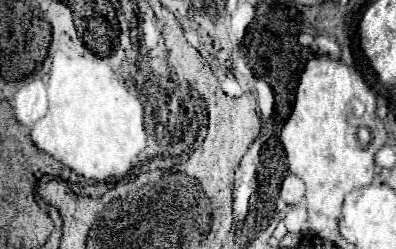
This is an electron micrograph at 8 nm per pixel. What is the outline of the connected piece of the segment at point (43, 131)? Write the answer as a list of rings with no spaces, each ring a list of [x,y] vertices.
[[[59,44],[59,48],[49,48],[49,54],[51,54],[51,70],[49,70],[47,88],[45,88],[43,80],[33,80],[37,94],[47,94],[47,90],[49,90],[49,112],[47,112],[45,118],[37,120],[37,122],[33,124],[33,128],[31,128],[31,140],[33,140],[33,144],[35,144],[39,150],[51,154],[55,160],[59,160],[59,162],[63,162],[65,166],[69,166],[73,172],[77,172],[77,174],[81,174],[81,176],[85,176],[85,178],[89,178],[89,180],[101,180],[101,182],[107,182],[109,178],[123,178],[123,176],[129,172],[129,168],[131,168],[133,158],[137,158],[137,156],[141,158],[139,162],[147,162],[148,160],[143,160],[145,146],[147,146],[147,142],[145,142],[147,136],[145,136],[145,126],[143,126],[143,106],[141,106],[141,100],[139,100],[137,88],[129,84],[129,78],[131,78],[131,76],[137,76],[135,66],[131,68],[131,62],[127,62],[127,60],[123,60],[123,58],[121,58],[121,66],[117,66],[117,64],[111,62],[109,58],[93,56],[93,52],[87,52],[87,50],[85,50],[85,52],[79,52],[79,44]]]

